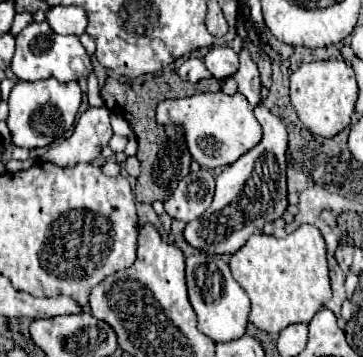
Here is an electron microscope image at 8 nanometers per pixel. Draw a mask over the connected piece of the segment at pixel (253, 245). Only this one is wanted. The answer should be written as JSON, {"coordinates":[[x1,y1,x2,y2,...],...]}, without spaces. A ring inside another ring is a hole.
{"coordinates":[[299,226,295,232,287,234,287,238,275,238,267,234,253,234,241,250,231,256,231,272,237,284,247,292,251,298,251,314,249,322,255,324,263,332,281,332,285,326,295,322,309,324,311,318,319,308,327,304,331,298,329,286,329,268,327,268,327,246,321,232,315,226]]}

